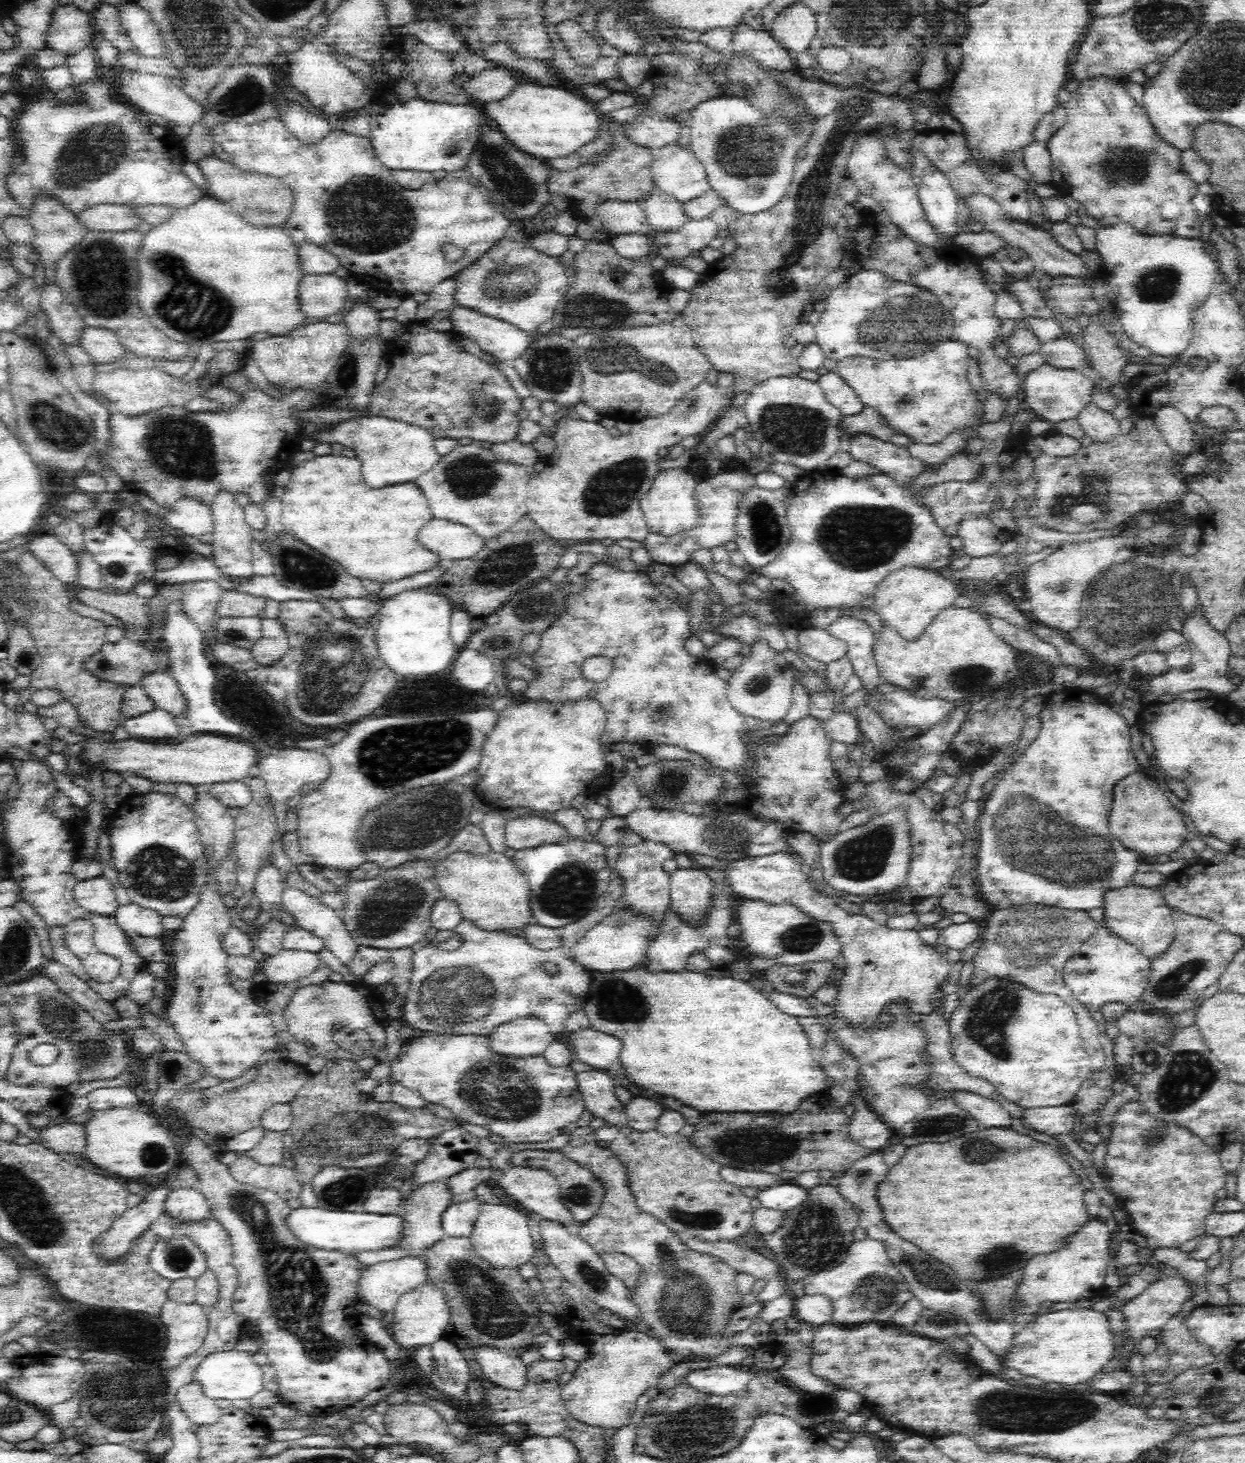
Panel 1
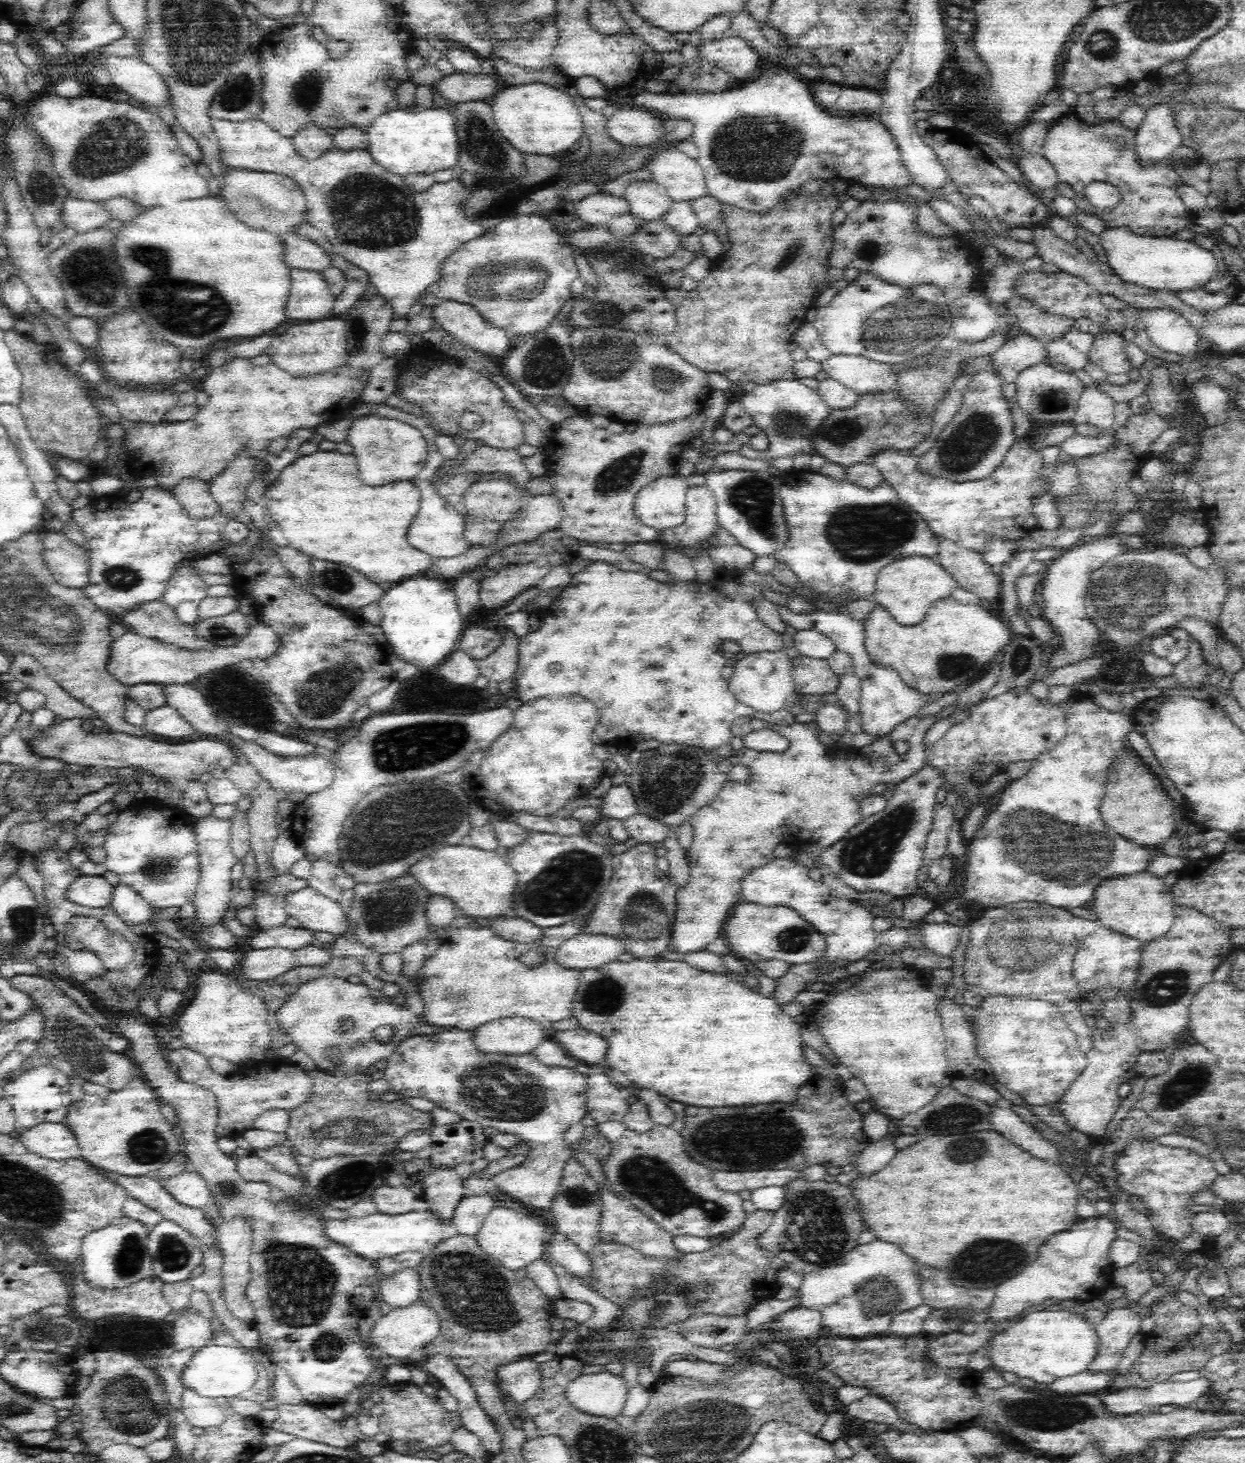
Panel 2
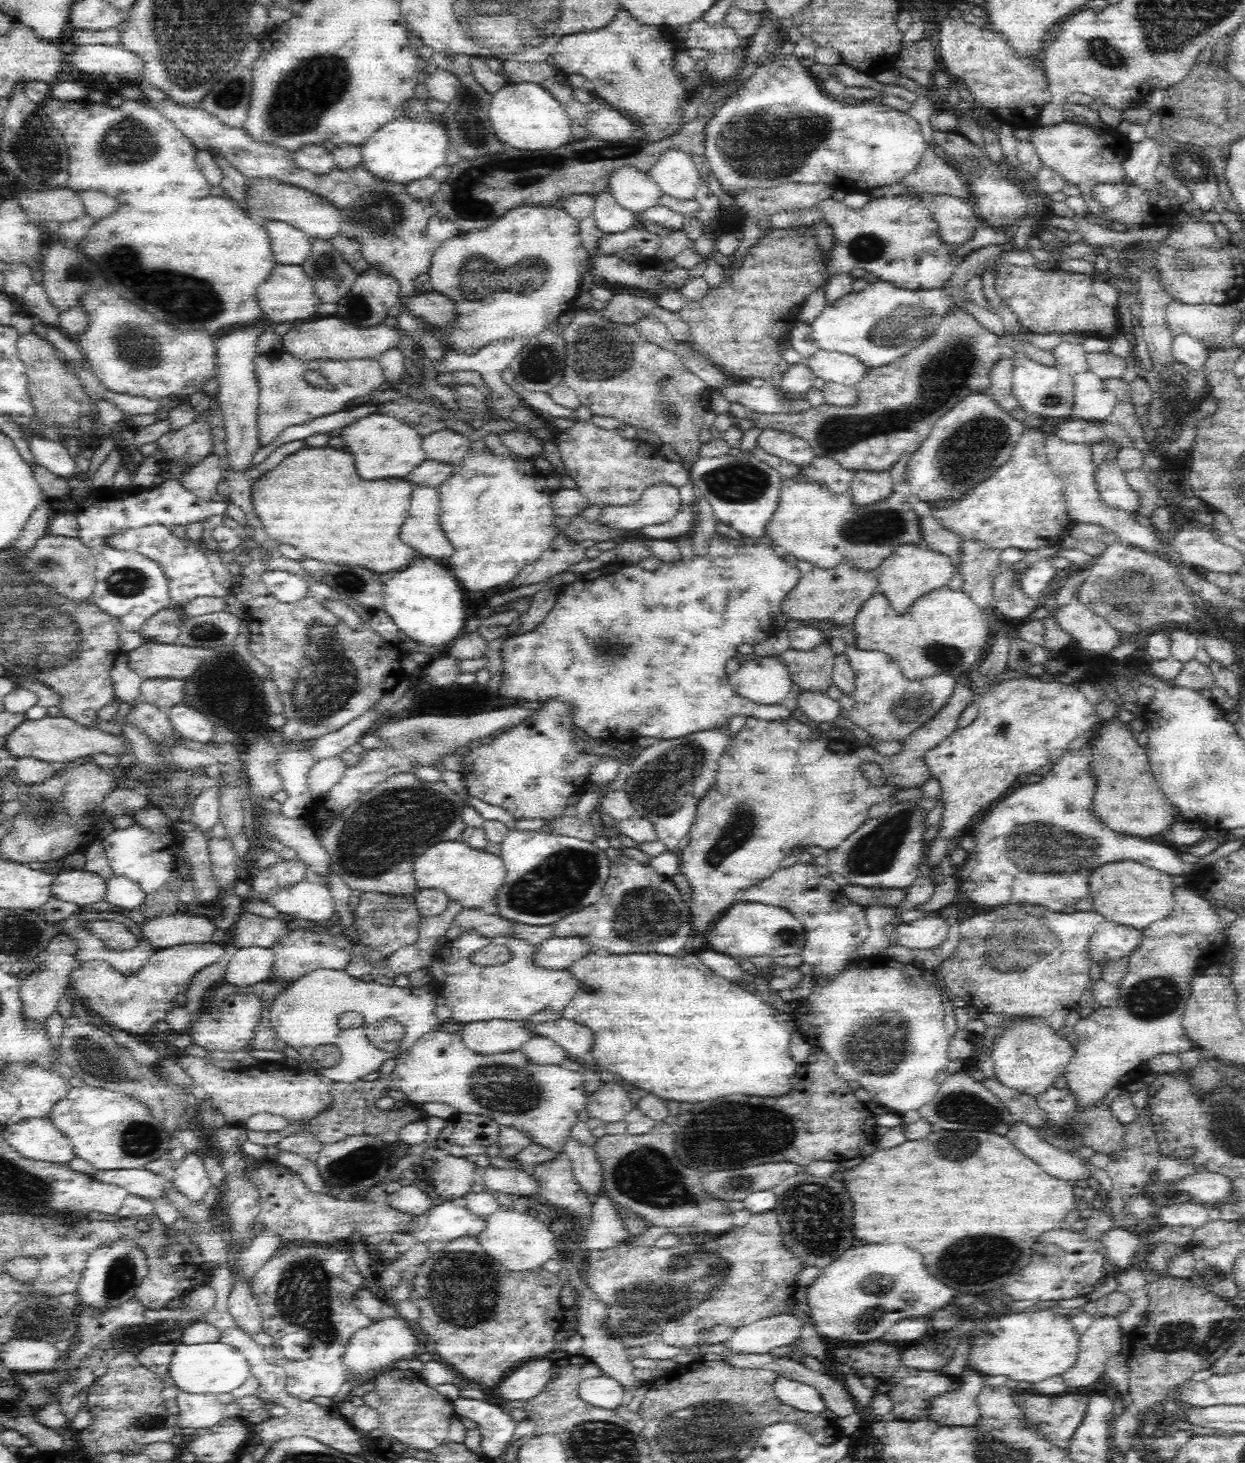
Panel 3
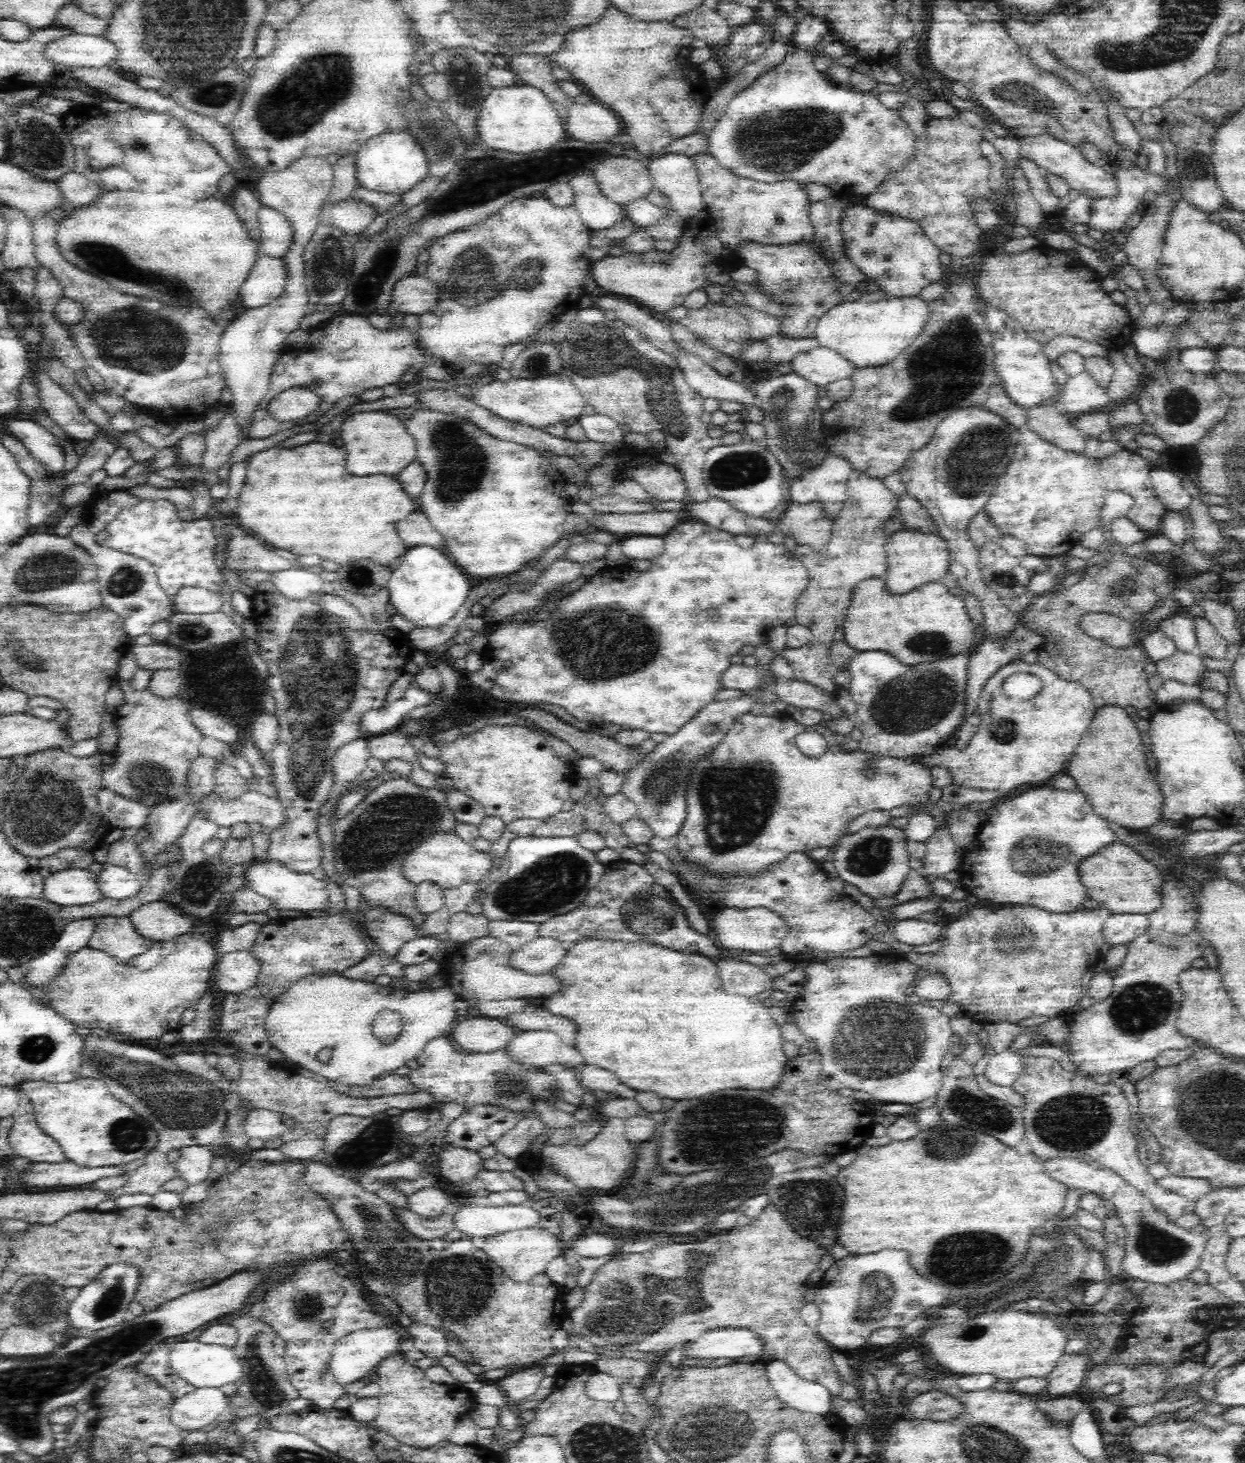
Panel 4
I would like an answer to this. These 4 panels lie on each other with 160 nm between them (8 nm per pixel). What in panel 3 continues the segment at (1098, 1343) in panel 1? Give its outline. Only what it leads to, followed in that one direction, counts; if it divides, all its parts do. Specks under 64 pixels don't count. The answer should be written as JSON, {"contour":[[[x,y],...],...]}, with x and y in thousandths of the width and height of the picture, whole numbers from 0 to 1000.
{"contour":[[[843,895],[814,897],[797,902],[791,910],[782,916],[778,932],[790,941],[809,941],[818,945],[834,946],[852,940],[864,932],[868,913],[859,901],[855,899]]]}

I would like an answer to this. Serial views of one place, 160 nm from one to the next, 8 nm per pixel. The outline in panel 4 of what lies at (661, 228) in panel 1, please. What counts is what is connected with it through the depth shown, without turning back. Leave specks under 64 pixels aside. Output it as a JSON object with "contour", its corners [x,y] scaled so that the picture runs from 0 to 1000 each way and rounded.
{"contour":[[[506,106],[485,109],[477,114],[476,120],[484,133],[500,141],[519,136],[525,129],[520,113]]]}

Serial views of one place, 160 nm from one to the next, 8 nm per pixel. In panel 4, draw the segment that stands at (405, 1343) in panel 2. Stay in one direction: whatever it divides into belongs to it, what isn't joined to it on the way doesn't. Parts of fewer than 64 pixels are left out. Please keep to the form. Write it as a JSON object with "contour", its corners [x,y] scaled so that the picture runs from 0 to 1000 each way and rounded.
{"contour":[[[308,906],[304,908],[286,909],[276,913],[271,918],[265,931],[267,941],[275,948],[280,947],[294,942],[309,928],[322,923],[321,918],[324,915],[321,910],[313,906]]]}

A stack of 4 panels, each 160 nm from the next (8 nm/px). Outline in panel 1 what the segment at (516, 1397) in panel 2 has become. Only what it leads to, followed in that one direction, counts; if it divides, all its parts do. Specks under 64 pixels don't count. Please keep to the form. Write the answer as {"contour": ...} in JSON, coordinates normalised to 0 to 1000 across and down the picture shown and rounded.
{"contour":[[[386,920],[381,924],[381,929],[394,947],[407,950],[418,950],[423,946],[422,933],[417,927],[399,921]]]}

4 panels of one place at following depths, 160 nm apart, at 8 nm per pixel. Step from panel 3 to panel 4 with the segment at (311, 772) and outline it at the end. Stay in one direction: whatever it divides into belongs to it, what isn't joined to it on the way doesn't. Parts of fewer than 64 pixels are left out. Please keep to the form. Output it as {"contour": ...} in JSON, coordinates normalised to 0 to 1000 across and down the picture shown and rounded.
{"contour":[[[292,504],[284,505],[270,513],[265,521],[268,535],[273,536],[288,533],[296,518],[297,513],[296,513],[296,506]]]}

